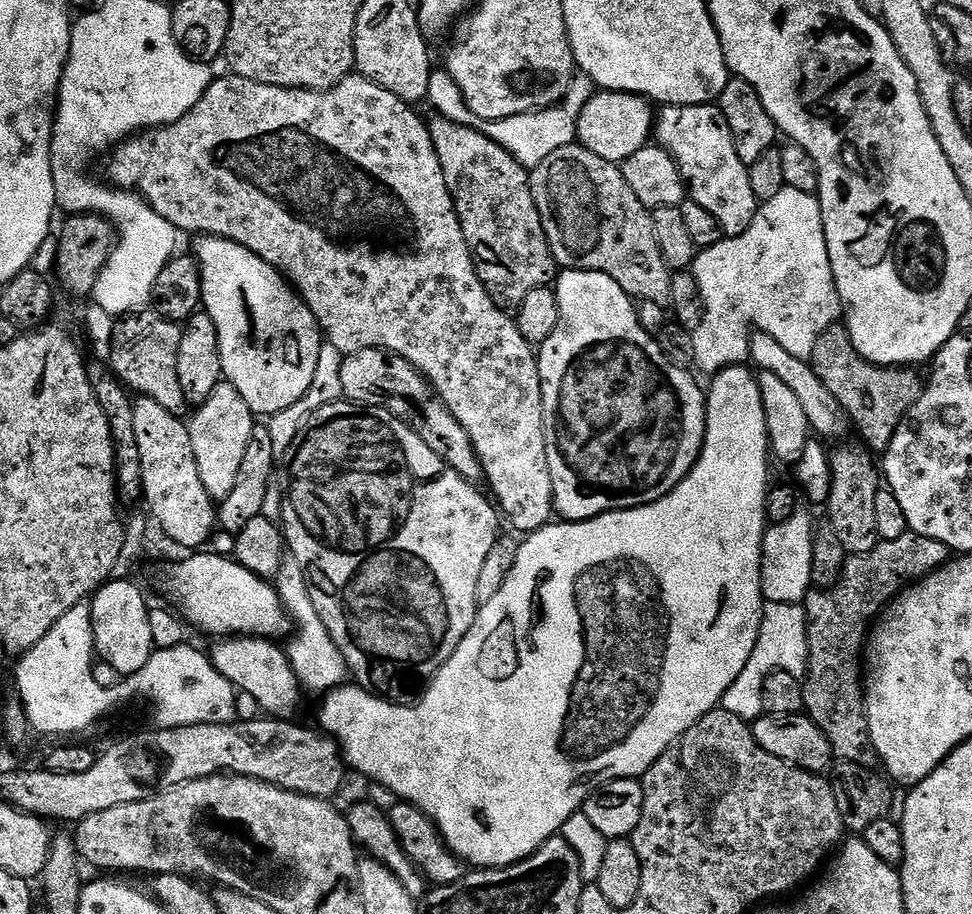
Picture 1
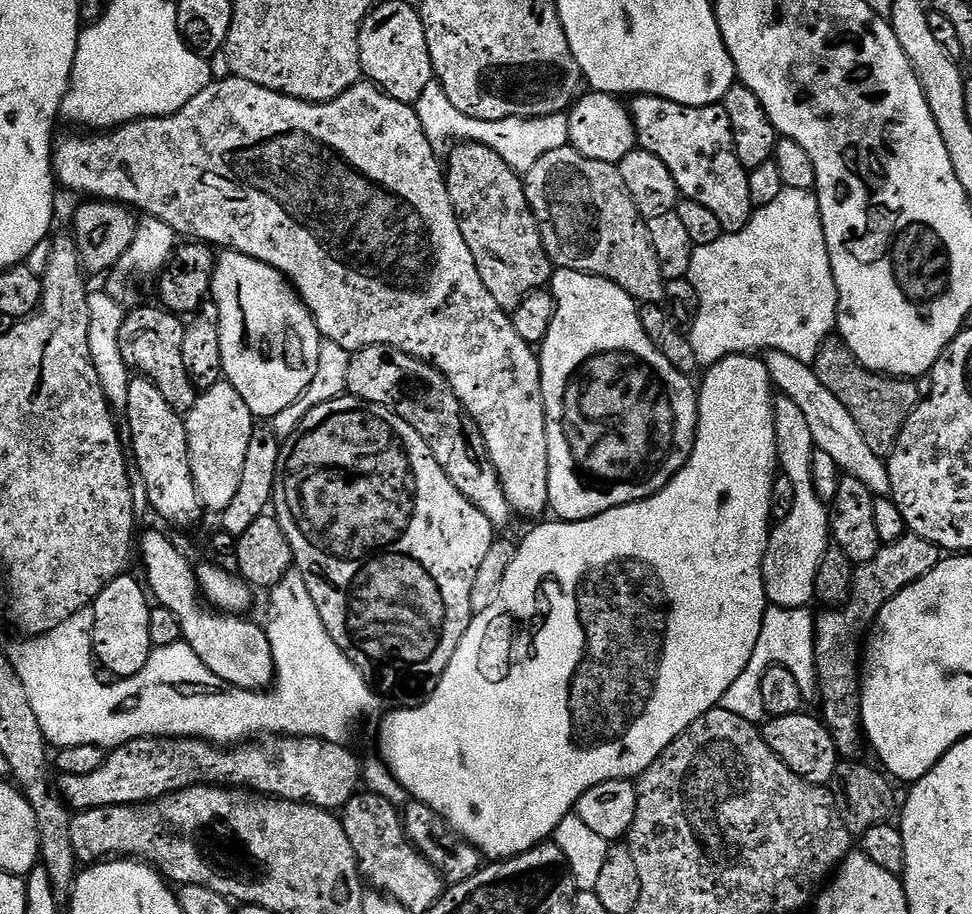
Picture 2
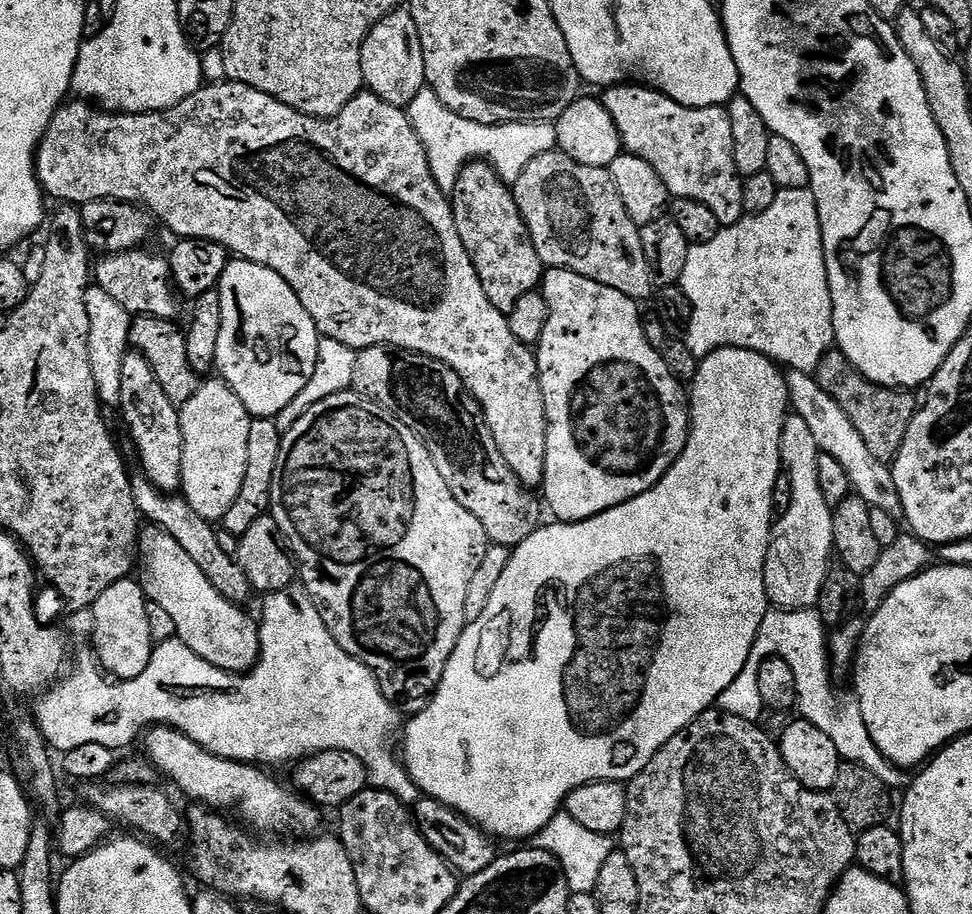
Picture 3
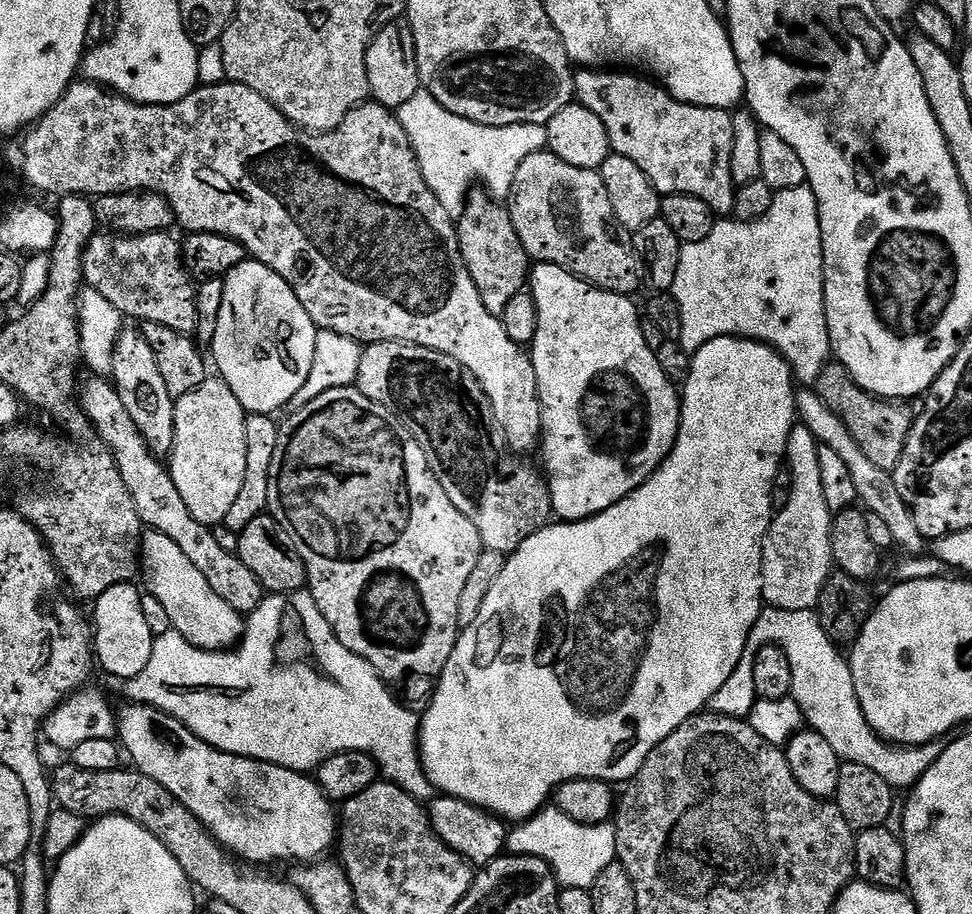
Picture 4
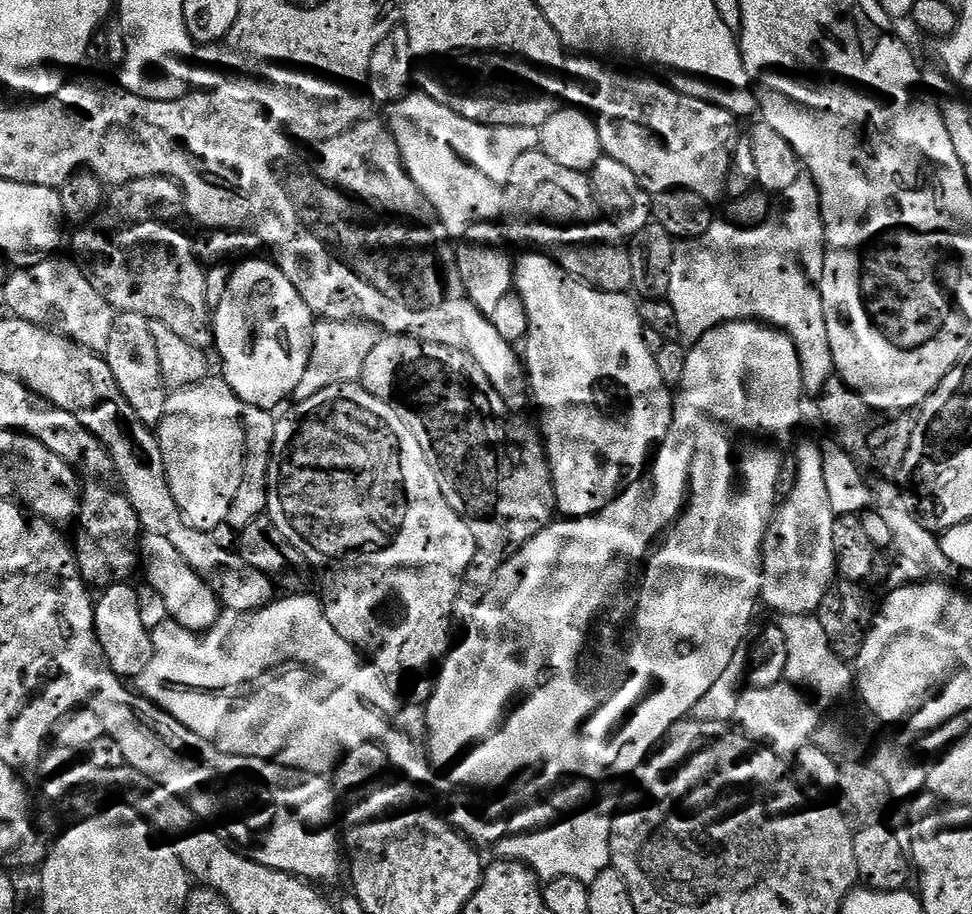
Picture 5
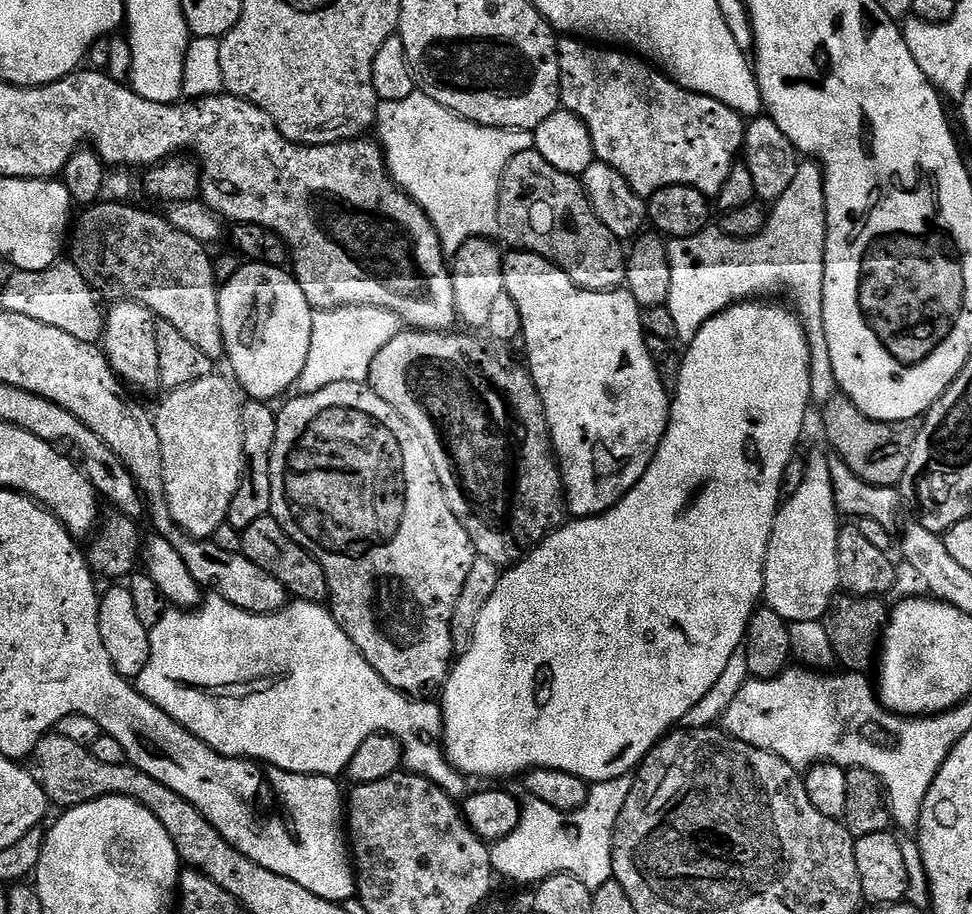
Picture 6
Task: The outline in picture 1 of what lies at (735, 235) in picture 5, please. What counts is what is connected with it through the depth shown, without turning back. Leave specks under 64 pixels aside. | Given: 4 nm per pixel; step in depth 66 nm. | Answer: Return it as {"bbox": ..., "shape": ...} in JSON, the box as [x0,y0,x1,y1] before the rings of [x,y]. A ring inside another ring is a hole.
{"bbox":[690,186,842,374],"shape":[[[787,186],[781,188],[774,198],[757,207],[754,222],[750,222],[746,234],[722,238],[714,246],[697,251],[690,271],[702,290],[704,303],[702,326],[692,332],[695,367],[707,374],[721,372],[723,368],[732,368],[736,364],[747,365],[754,329],[770,334],[770,338],[777,340],[785,350],[790,350],[794,358],[811,361],[814,342],[818,342],[825,330],[842,316],[826,246],[822,210],[819,199],[811,192]]]}

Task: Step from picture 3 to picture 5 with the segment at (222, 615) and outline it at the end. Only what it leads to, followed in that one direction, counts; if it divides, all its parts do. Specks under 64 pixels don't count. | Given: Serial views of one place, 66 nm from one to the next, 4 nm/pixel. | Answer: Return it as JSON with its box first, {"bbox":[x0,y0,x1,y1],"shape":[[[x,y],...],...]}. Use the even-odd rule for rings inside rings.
{"bbox":[140,532,222,634],"shape":[[[144,532],[140,554],[142,572],[148,575],[147,587],[158,590],[158,594],[162,594],[162,599],[166,601],[169,617],[175,623],[191,632],[203,634],[220,621],[222,605],[216,599],[214,590],[210,590],[210,586],[206,586],[206,582],[202,582],[202,578],[198,578],[198,574],[194,574],[194,570],[190,570],[190,566],[186,566],[186,558],[182,558],[182,554],[178,554],[178,550],[174,550],[173,544],[168,539],[162,538],[159,534]]]}

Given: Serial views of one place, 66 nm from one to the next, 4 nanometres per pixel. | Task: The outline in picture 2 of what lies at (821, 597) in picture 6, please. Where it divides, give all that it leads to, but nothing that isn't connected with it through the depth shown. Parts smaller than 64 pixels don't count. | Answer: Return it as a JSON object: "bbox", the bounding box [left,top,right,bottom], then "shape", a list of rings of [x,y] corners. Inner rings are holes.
{"bbox":[762,395,830,608],"shape":[[[777,395],[775,401],[776,462],[782,475],[794,482],[794,506],[788,517],[771,529],[768,548],[764,551],[762,578],[769,605],[808,608],[816,600],[818,566],[830,546],[830,512],[812,485],[812,459],[817,451],[806,417],[790,398]]]}

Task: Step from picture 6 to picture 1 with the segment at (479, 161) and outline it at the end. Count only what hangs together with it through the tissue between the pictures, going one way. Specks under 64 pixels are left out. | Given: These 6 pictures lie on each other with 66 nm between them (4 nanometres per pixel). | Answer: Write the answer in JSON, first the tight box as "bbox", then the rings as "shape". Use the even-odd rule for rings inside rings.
{"bbox":[427,70,577,170],"shape":[[[446,70],[433,71],[427,103],[433,104],[437,108],[435,111],[439,115],[445,116],[450,122],[465,124],[486,134],[494,142],[498,142],[498,146],[502,146],[510,154],[514,154],[514,158],[518,158],[520,165],[529,170],[539,166],[546,158],[550,158],[550,154],[554,154],[554,150],[562,150],[562,146],[577,143],[576,117],[566,114],[563,106],[543,108],[537,112],[518,114],[501,120],[477,120],[474,110],[468,108],[464,101],[464,95],[458,82],[454,82],[454,78],[450,78],[450,74]]]}

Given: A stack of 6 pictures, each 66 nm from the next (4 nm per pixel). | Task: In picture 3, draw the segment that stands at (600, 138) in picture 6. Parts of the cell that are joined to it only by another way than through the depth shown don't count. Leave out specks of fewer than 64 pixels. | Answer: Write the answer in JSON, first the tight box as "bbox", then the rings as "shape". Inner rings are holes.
{"bbox":[602,82,746,228],"shape":[[[635,82],[614,84],[611,88],[603,89],[602,99],[606,110],[610,110],[614,118],[614,126],[618,126],[623,151],[629,156],[637,156],[650,162],[650,166],[658,170],[658,176],[662,178],[669,197],[702,202],[702,206],[707,206],[725,228],[734,226],[739,220],[744,219],[746,215],[742,206],[744,180],[734,162],[734,133],[730,130],[727,107],[682,106],[674,102],[674,98],[657,92],[655,88],[645,88],[643,84]]]}

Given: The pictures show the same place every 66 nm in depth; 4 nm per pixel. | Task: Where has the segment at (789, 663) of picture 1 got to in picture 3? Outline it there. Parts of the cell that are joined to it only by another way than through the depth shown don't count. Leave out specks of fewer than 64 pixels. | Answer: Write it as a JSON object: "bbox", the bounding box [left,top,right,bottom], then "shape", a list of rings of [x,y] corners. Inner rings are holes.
{"bbox":[718,607,910,789],"shape":[[[773,607],[762,618],[762,626],[758,630],[758,638],[754,642],[754,650],[738,678],[722,690],[718,701],[719,711],[734,714],[734,718],[746,718],[759,721],[760,715],[766,712],[762,698],[758,694],[758,670],[764,660],[772,656],[790,662],[790,670],[794,670],[794,682],[798,682],[798,712],[818,730],[830,734],[834,746],[838,746],[841,761],[849,764],[866,766],[888,789],[907,789],[910,776],[905,769],[895,767],[874,746],[874,738],[870,738],[870,730],[866,730],[866,722],[862,718],[860,703],[854,698],[840,701],[836,688],[832,685],[833,673],[830,671],[828,658],[828,637],[826,625],[819,607],[815,608],[778,608]]]}

